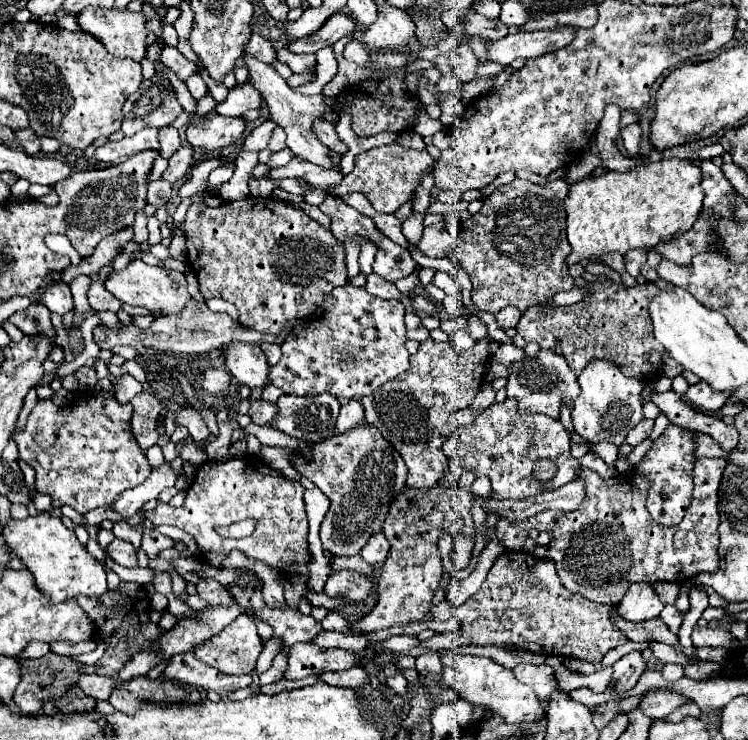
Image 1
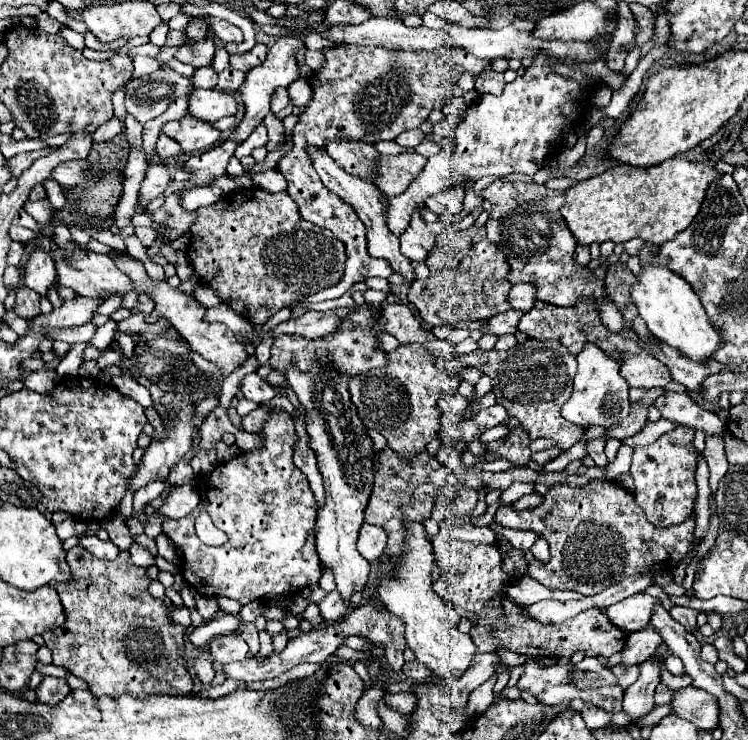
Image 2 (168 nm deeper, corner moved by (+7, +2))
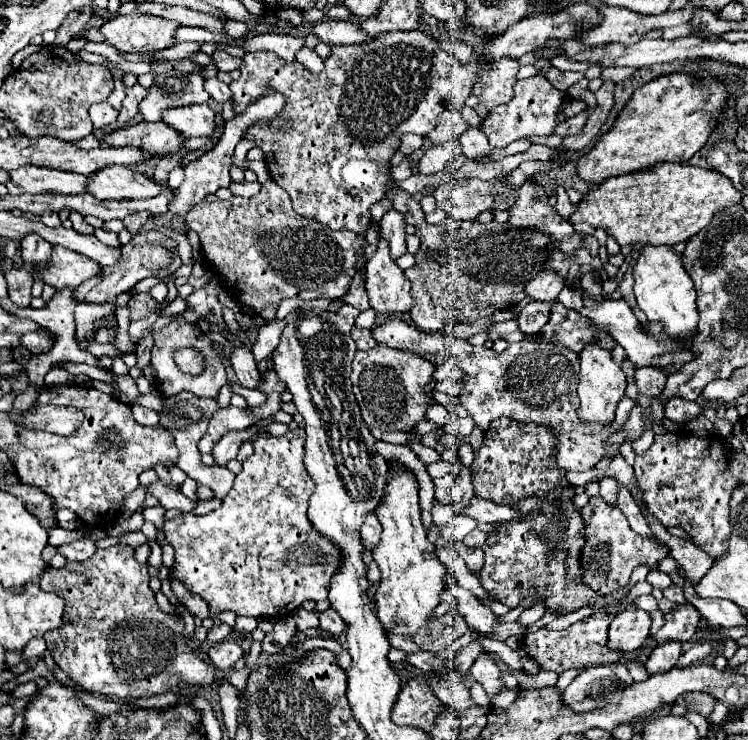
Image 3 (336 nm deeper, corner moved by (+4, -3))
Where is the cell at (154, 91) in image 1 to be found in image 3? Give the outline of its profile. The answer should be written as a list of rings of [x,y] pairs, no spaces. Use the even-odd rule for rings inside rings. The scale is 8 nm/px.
[[[169,71],[155,75],[155,83],[147,89],[147,95],[139,103],[139,113],[145,123],[163,119],[163,109],[183,107],[193,103],[207,103],[209,93],[203,89],[203,77],[199,73]]]

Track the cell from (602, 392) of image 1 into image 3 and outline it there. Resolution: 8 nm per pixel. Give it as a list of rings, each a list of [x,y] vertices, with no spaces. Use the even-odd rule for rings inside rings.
[[[595,343],[587,345],[579,353],[579,363],[581,363],[579,385],[577,385],[577,393],[581,399],[581,405],[577,409],[579,419],[591,421],[591,423],[611,423],[615,419],[615,409],[617,409],[619,401],[623,399],[625,387],[627,387],[627,377],[625,377],[623,369],[613,363],[611,353],[607,349],[603,349]]]

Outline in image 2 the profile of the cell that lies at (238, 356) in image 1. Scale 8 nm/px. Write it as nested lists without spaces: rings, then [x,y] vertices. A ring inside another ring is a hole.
[[[112,250],[110,256],[112,256],[114,264],[132,280],[134,290],[136,292],[146,292],[156,302],[156,314],[168,318],[172,322],[172,326],[188,340],[192,350],[198,352],[200,356],[204,356],[206,360],[214,362],[226,376],[232,374],[248,358],[248,352],[244,350],[244,344],[236,342],[236,338],[234,338],[234,334],[232,334],[232,330],[228,326],[218,324],[218,322],[206,322],[206,318],[204,318],[206,308],[194,298],[194,294],[184,294],[178,288],[172,288],[166,280],[152,280],[146,274],[144,264],[140,260],[136,260],[136,258],[128,256],[126,250]]]

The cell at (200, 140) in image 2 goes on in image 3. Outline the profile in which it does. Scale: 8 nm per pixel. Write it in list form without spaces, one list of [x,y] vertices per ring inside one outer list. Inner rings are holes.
[[[137,123],[133,127],[119,129],[105,137],[109,147],[135,147],[149,153],[191,153],[185,149],[185,137],[179,137],[171,125],[159,123]]]

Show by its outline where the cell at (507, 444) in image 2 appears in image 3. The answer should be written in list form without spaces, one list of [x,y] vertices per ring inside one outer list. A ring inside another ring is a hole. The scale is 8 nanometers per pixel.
[[[499,417],[497,421],[493,421],[489,425],[489,431],[485,431],[483,445],[481,445],[481,449],[479,449],[479,453],[475,455],[475,461],[473,461],[475,495],[481,497],[481,499],[495,501],[495,503],[501,503],[501,499],[507,499],[507,503],[515,503],[521,497],[533,497],[535,495],[535,497],[543,499],[543,503],[539,505],[539,509],[529,513],[527,519],[511,521],[511,523],[497,523],[497,531],[487,535],[487,541],[483,545],[483,551],[485,551],[487,557],[485,557],[485,567],[479,575],[479,581],[491,597],[499,599],[501,603],[505,603],[511,609],[517,607],[519,601],[527,595],[529,585],[535,585],[539,595],[555,589],[555,597],[535,597],[535,599],[541,599],[547,609],[559,609],[561,613],[569,613],[569,611],[573,611],[577,607],[583,607],[583,605],[617,603],[617,601],[603,599],[599,593],[591,591],[581,581],[579,551],[581,551],[583,541],[585,541],[583,519],[579,515],[579,509],[575,509],[571,505],[573,491],[569,491],[569,483],[565,481],[565,471],[555,467],[555,459],[551,455],[553,441],[555,441],[553,433],[549,433],[541,425],[533,425],[533,423],[523,425],[523,423],[511,421],[509,417]]]

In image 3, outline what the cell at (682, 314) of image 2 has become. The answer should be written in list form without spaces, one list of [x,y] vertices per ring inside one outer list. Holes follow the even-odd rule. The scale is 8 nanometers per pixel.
[[[647,245],[637,259],[633,269],[635,277],[635,299],[639,309],[647,315],[649,323],[659,323],[663,333],[671,339],[687,339],[697,333],[697,305],[695,305],[695,287],[687,271],[683,269],[681,255],[675,255],[667,245]]]

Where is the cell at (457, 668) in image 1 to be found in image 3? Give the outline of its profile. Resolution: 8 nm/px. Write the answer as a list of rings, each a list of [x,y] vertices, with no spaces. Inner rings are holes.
[[[399,473],[385,487],[385,497],[375,511],[381,525],[381,541],[373,549],[373,559],[381,569],[377,599],[377,617],[387,633],[401,633],[413,637],[433,617],[433,609],[439,605],[439,593],[443,589],[445,569],[435,553],[435,545],[429,543],[427,531],[421,523],[421,507],[417,497],[419,485],[413,473]]]

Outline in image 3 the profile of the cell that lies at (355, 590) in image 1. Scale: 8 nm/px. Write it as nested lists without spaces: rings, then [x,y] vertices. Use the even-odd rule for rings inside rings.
[[[325,609],[323,613],[319,613],[319,621],[319,627],[333,635],[341,635],[345,631],[345,621],[339,617],[339,613],[335,613],[335,609]]]

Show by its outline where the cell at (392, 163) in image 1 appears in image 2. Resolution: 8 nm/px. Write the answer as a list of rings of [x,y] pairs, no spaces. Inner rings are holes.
[[[402,152],[398,156],[380,156],[380,176],[376,180],[376,186],[388,198],[398,196],[422,172],[424,166],[426,158],[416,152]]]

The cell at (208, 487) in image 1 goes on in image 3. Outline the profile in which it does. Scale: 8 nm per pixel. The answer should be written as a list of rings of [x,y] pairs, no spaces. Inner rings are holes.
[[[295,427],[281,437],[259,431],[253,445],[255,453],[243,461],[243,469],[235,477],[235,483],[219,509],[203,517],[183,513],[163,525],[169,545],[175,549],[175,569],[171,575],[181,579],[191,593],[197,593],[207,601],[211,617],[217,617],[221,611],[249,617],[285,617],[307,599],[327,599],[329,579],[337,571],[341,559],[339,549],[329,539],[317,535],[307,519],[307,501],[315,483],[307,469],[303,469],[305,431]]]

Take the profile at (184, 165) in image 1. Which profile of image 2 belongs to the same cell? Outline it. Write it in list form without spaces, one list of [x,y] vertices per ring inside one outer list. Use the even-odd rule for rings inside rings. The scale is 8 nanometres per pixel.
[[[154,164],[154,166],[148,166],[146,170],[146,178],[140,186],[140,192],[138,192],[138,206],[136,206],[136,212],[146,212],[148,210],[148,204],[166,190],[170,182],[170,168],[164,166],[164,164]]]

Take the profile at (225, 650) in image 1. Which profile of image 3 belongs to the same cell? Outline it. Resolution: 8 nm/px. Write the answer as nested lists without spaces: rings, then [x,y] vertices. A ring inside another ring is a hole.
[[[223,639],[221,643],[215,643],[209,649],[209,659],[213,661],[215,667],[227,671],[233,669],[233,665],[243,657],[243,649],[239,643],[235,643],[233,639]]]

